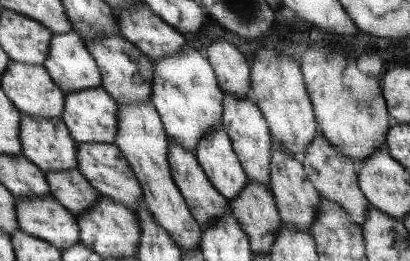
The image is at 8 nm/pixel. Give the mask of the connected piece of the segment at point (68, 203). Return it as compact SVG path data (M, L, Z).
M75 168L73 170L46 170L45 180L49 185L50 196L65 208L73 217L83 215L89 207L100 198L83 175Z

